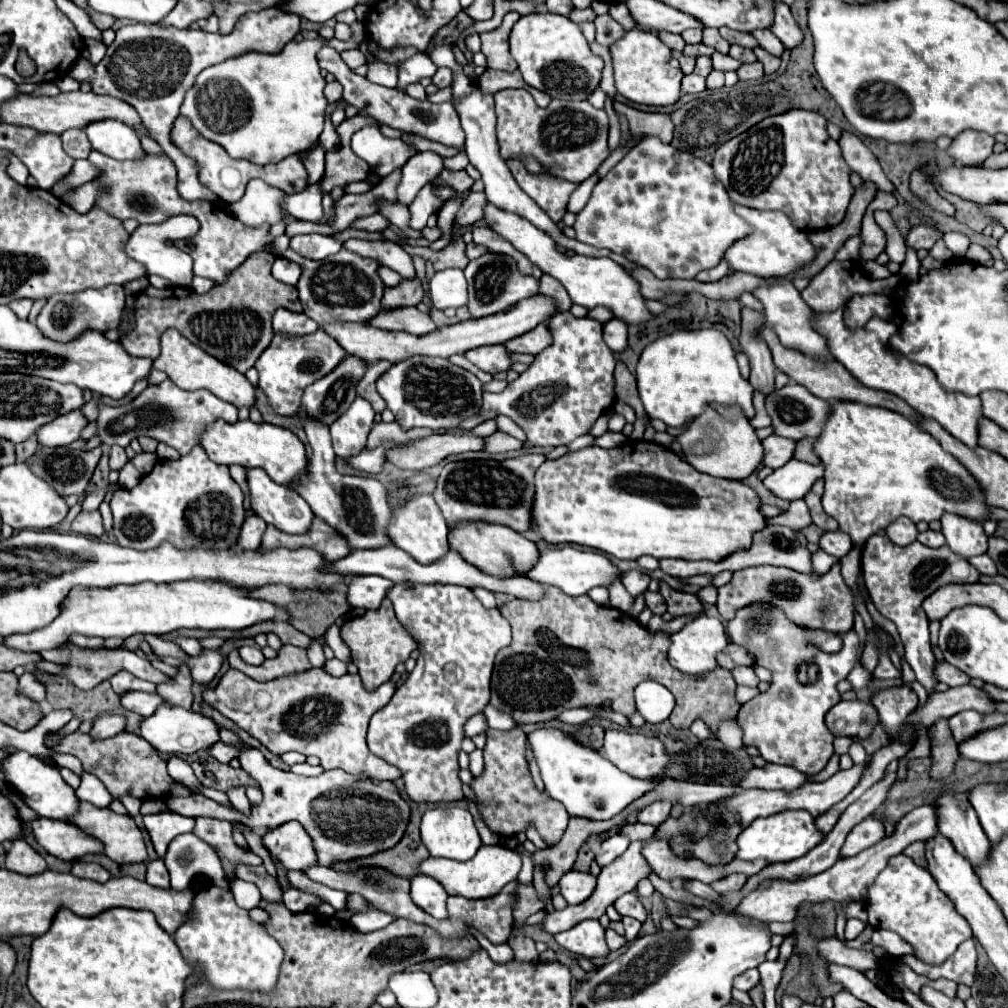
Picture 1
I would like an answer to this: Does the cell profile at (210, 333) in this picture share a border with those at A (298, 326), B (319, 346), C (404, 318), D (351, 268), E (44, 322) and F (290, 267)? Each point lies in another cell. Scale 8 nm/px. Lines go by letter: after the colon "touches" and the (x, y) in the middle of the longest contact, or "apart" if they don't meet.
A: touches (276, 310)
B: touches (264, 349)
C: apart
D: touches (300, 302)
E: touches (122, 310)
F: touches (276, 278)

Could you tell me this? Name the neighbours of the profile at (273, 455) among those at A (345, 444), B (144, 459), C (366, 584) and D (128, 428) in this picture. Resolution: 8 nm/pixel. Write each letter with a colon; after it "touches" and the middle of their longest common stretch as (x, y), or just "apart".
A: apart
B: apart
C: apart
D: touches (214, 423)

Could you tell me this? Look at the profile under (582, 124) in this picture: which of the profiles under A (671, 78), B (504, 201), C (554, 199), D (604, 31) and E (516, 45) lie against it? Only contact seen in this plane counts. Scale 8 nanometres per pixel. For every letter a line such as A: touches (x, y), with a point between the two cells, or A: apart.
A: apart
B: touches (495, 129)
C: touches (526, 166)
D: apart
E: touches (568, 100)

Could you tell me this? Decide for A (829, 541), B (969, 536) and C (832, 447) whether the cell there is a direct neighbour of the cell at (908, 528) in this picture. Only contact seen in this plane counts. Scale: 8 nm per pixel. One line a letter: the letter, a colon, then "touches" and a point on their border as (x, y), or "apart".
A: apart
B: apart
C: touches (899, 517)

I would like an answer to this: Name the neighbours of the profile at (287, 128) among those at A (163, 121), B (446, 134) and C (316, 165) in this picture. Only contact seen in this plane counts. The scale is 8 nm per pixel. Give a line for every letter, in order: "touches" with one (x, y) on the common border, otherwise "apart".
A: touches (227, 59)
B: touches (317, 57)
C: touches (305, 149)

